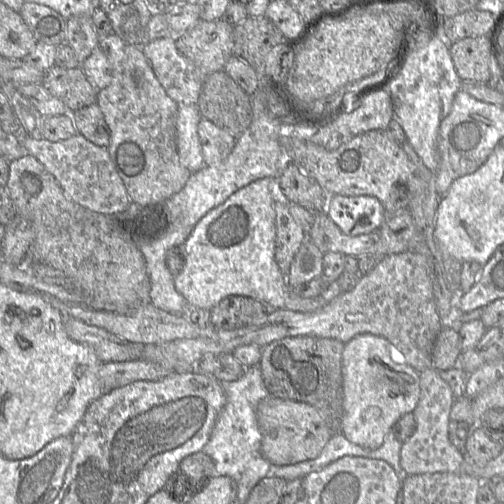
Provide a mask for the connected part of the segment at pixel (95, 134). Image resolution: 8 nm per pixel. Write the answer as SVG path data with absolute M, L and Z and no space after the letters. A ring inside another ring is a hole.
M97 102L71 112L71 116L78 134L99 147L108 148L110 130Z

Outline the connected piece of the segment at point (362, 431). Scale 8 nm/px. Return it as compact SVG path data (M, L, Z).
M369 333L355 336L343 348L342 434L363 448L379 448L387 432L400 417L413 412L419 401L419 373L396 355L387 339Z

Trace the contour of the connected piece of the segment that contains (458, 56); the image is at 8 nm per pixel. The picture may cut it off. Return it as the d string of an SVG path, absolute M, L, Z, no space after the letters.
M486 36L466 37L449 44L455 70L462 81L488 83L490 51Z

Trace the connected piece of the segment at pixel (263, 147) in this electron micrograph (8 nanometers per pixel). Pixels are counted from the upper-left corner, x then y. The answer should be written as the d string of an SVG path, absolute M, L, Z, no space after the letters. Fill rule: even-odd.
M258 87L250 97L253 112L251 124L243 134L235 137L235 147L222 163L192 173L183 189L164 201L161 207L141 206L126 216L146 262L151 302L162 311L186 316L193 308L175 289L174 275L166 264L167 252L174 247L181 247L198 221L239 189L262 178L279 179L287 167L286 160L290 160L282 153L278 143L281 122L268 112Z

